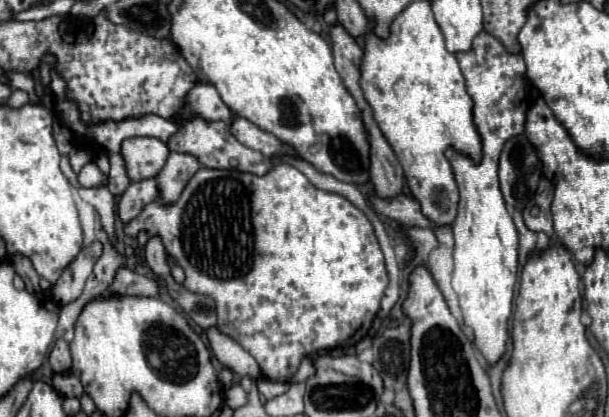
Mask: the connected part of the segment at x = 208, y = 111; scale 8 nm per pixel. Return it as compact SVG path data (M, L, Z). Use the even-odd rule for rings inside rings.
M196 84L194 90L190 90L190 94L186 96L186 106L184 106L184 110L182 110L182 116L184 116L184 118L190 118L190 116L194 116L194 114L198 114L198 116L202 116L202 118L206 118L206 120L222 120L222 122L226 122L226 124L232 124L232 122L234 122L234 112L220 100L220 94L218 94L216 88L210 86L210 84Z

